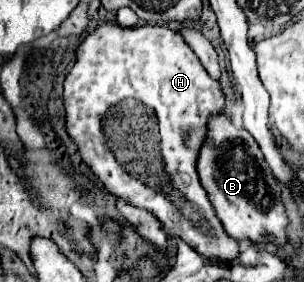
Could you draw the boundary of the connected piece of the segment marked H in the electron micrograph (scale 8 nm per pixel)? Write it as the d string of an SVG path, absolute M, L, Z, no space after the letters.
M158 24L134 28L98 26L76 48L76 64L64 80L64 106L68 134L74 138L84 162L110 194L152 210L168 234L182 234L206 258L234 258L238 242L226 238L194 170L198 146L206 138L206 122L210 114L222 110L224 94L220 82L206 72L182 34Z

